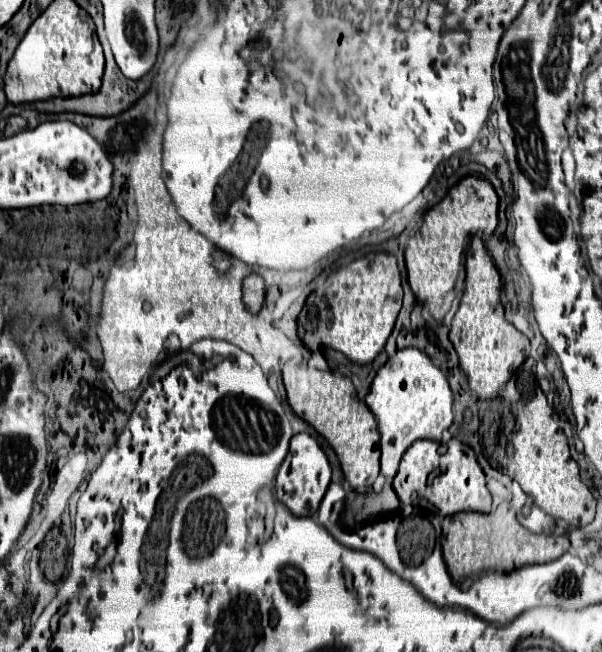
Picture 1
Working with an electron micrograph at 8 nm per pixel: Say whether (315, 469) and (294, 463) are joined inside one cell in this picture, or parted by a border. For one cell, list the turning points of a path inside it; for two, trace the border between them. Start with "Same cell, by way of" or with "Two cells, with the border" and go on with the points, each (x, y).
Same cell, by way of (305, 459)

